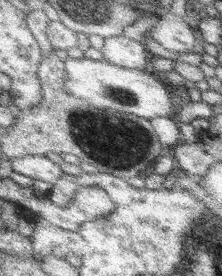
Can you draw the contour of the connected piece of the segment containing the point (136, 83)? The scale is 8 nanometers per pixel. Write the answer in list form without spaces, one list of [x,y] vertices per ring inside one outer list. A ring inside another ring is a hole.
[[[66,59],[66,90],[88,104],[94,104],[102,111],[112,109],[117,112],[132,113],[154,120],[156,117],[174,116],[174,95],[168,89],[166,80],[153,70],[126,69],[105,59]]]

